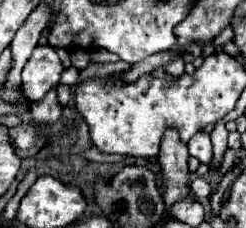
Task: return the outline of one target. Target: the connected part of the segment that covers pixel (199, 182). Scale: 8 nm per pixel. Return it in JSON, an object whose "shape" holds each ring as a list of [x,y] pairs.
{"shape":[[[198,177],[196,181],[192,181],[192,191],[198,199],[202,197],[210,197],[210,183],[204,177]]]}

